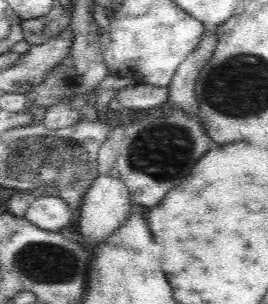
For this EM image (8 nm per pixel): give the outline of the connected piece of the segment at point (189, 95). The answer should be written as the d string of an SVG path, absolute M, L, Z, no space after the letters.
M206 28L195 50L192 50L177 67L168 86L168 98L175 104L175 108L185 112L195 110L193 86L195 86L197 74L213 56L215 46L217 46L217 33L211 28Z

